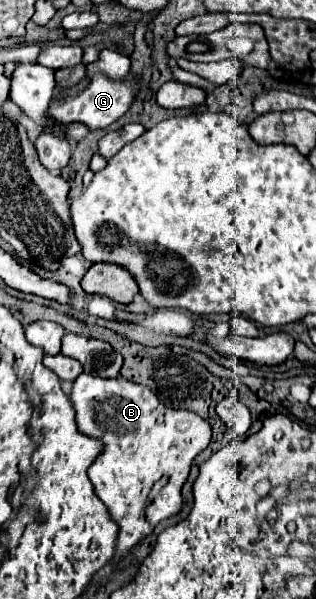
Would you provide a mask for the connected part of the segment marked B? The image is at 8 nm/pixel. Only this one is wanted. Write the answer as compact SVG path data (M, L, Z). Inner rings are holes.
M82 373L72 383L70 401L76 411L78 431L104 445L88 469L88 479L94 485L96 497L106 505L112 521L118 525L116 551L108 563L108 567L116 567L134 545L152 535L160 521L182 509L180 491L194 457L210 443L210 425L192 411L162 405L148 387L124 377L104 379ZM162 477L168 477L168 481L160 495L150 501L150 491Z

